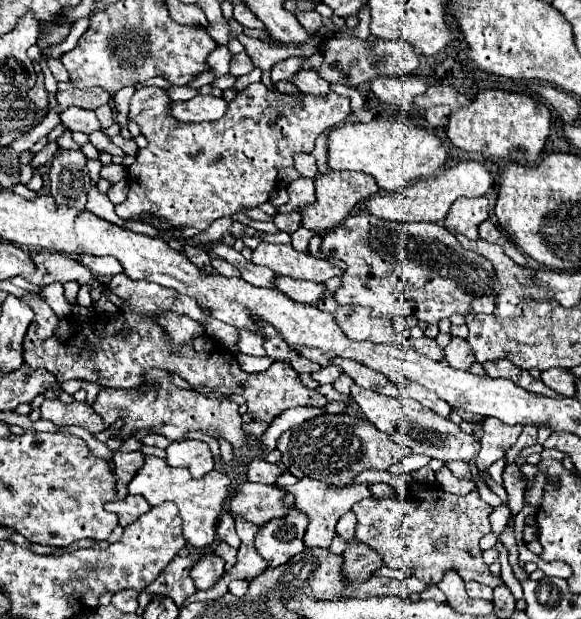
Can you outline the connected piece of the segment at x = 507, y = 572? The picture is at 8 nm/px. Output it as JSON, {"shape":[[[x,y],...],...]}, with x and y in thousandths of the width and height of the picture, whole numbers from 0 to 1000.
{"shape":[[[861,872],[855,874],[852,882],[861,893],[859,898],[859,908],[862,911],[861,932],[864,939],[876,948],[878,955],[881,956],[885,966],[890,971],[900,964],[900,953],[893,937],[885,931],[881,916],[876,911],[874,889],[871,887],[871,884],[867,884],[867,880],[864,880],[864,876]]]}

